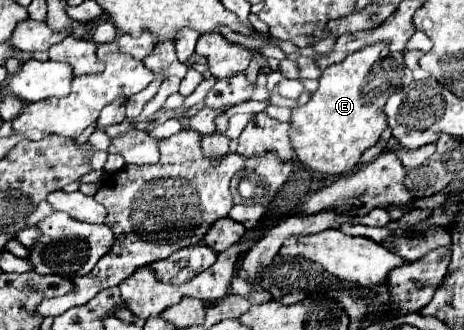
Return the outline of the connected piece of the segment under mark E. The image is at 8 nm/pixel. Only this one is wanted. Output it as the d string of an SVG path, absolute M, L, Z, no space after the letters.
M374 43L348 55L342 63L326 67L310 101L292 111L290 139L296 157L306 167L326 175L350 173L362 153L376 145L380 133L388 127L384 103L410 81L412 71L406 67L402 53L390 51L388 43Z

